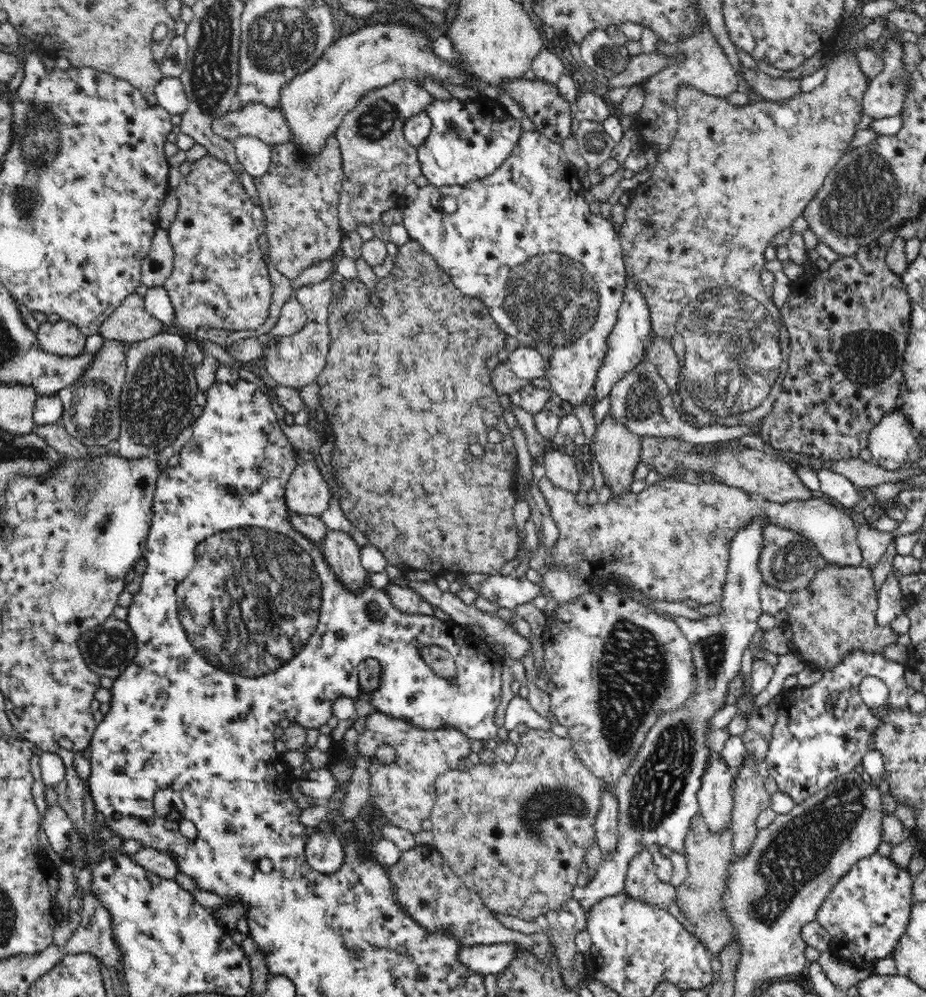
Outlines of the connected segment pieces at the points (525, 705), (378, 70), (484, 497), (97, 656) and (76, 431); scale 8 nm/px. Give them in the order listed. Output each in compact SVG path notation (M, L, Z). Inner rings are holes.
M515 696L505 711L503 727L509 733L516 729L520 723L528 725L530 729L540 729L545 732L552 731L552 724L548 719L540 716L527 699Z
M379 23L340 37L326 48L312 68L282 86L277 108L290 127L290 143L298 155L296 163L309 165L342 126L344 116L354 110L358 100L369 90L402 78L412 81L439 78L462 87L466 77L458 74L454 67L434 55L426 32L414 30L412 26Z
M409 240L399 248L399 252L398 268L394 268L394 272L400 272L398 292L396 292L394 282L390 290L390 284L386 282L386 278L380 279L373 291L359 279L345 279L343 283L336 282L333 286L333 299L328 307L327 324L331 342L325 368L317 376L317 382L320 386L320 397L322 397L320 405L330 421L336 439L332 465L341 484L339 506L354 528L363 533L368 544L380 550L390 565L404 569L427 570L434 576L468 572L500 575L503 566L514 559L518 552L518 528L514 521L516 498L514 487L512 487L512 474L514 474L517 453L510 428L504 419L507 412L501 405L501 396L491 386L491 371L486 363L491 356L498 355L506 347L507 335L492 319L489 308L480 299L460 292L444 269L439 267L435 258L428 254L418 241ZM372 295L377 297L377 301L371 299ZM491 428L496 428L504 435L500 443L493 444L486 439L486 434ZM472 444L480 444L484 448L484 454L486 452L488 454L474 458L470 450Z
M114 616L104 624L87 630L77 643L86 664L100 677L113 679L124 672L138 652L130 625Z
M116 340L104 341L96 353L94 364L74 385L55 394L63 402L60 424L84 446L106 446L119 437L121 419L118 410L122 386L125 382L126 356L123 343Z

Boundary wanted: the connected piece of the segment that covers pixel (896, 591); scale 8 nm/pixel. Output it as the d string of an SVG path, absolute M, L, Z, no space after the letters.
M893 570L888 574L886 581L881 586L880 593L877 598L877 612L876 612L876 625L878 627L885 627L890 625L890 622L894 620L900 614L904 614L906 610L902 607L902 598L908 597L903 596L902 589L900 588L899 576Z

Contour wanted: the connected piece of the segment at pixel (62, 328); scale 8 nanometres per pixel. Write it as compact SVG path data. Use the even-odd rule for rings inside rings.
M46 321L35 334L40 348L50 354L76 357L85 352L86 337L69 321Z

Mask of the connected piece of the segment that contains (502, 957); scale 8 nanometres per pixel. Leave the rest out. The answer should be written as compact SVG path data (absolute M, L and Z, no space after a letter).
M514 943L480 945L461 948L459 959L462 964L482 975L502 972L524 949Z

